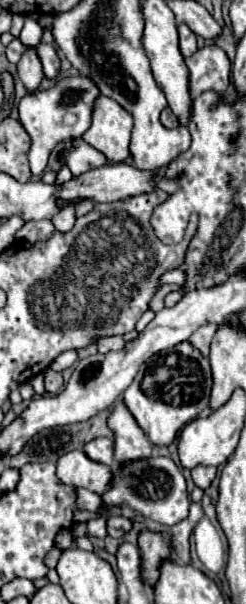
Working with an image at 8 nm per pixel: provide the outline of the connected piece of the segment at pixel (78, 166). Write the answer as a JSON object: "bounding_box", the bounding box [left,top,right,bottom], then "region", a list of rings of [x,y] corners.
{"bounding_box":[67,142,107,178],"region":[[[79,142],[67,154],[67,166],[73,172],[73,178],[77,178],[93,168],[101,168],[105,164],[107,164],[107,158],[93,146],[89,146],[87,142]]]}

